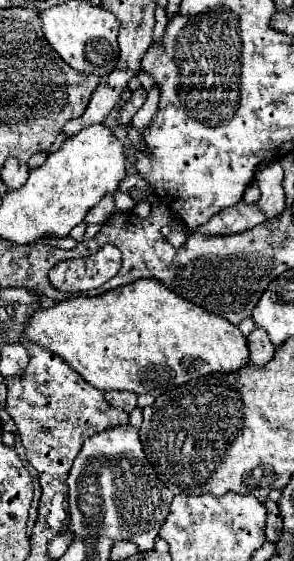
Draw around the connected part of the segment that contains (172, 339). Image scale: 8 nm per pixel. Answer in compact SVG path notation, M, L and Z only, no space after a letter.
M156 279L134 281L134 283L130 283L130 285L122 285L122 287L118 287L118 289L110 289L110 291L106 291L106 293L98 295L98 297L70 297L70 299L66 299L66 301L60 301L60 303L52 305L50 309L32 311L30 317L28 317L28 321L24 323L24 331L22 331L20 343L26 345L28 341L32 341L32 343L36 343L38 347L48 349L48 351L52 351L54 355L62 357L82 379L86 379L86 381L88 381L92 387L96 387L96 389L102 389L102 391L106 391L106 389L132 391L132 393L136 393L136 395L148 393L148 395L152 395L152 397L158 397L158 395L166 393L166 391L172 389L172 387L184 385L186 381L198 379L198 377L208 375L208 373L216 373L216 371L236 371L236 369L244 367L246 361L248 361L246 337L240 333L240 329L238 329L236 325L230 325L226 319L222 319L222 317L218 317L218 315L214 315L214 313L210 313L210 311L206 311L206 309L202 309L202 307L198 307L198 305L194 305L194 303L190 303L190 301L178 297L176 293L172 293L170 289L166 289L166 287L164 287L160 281L156 281Z

